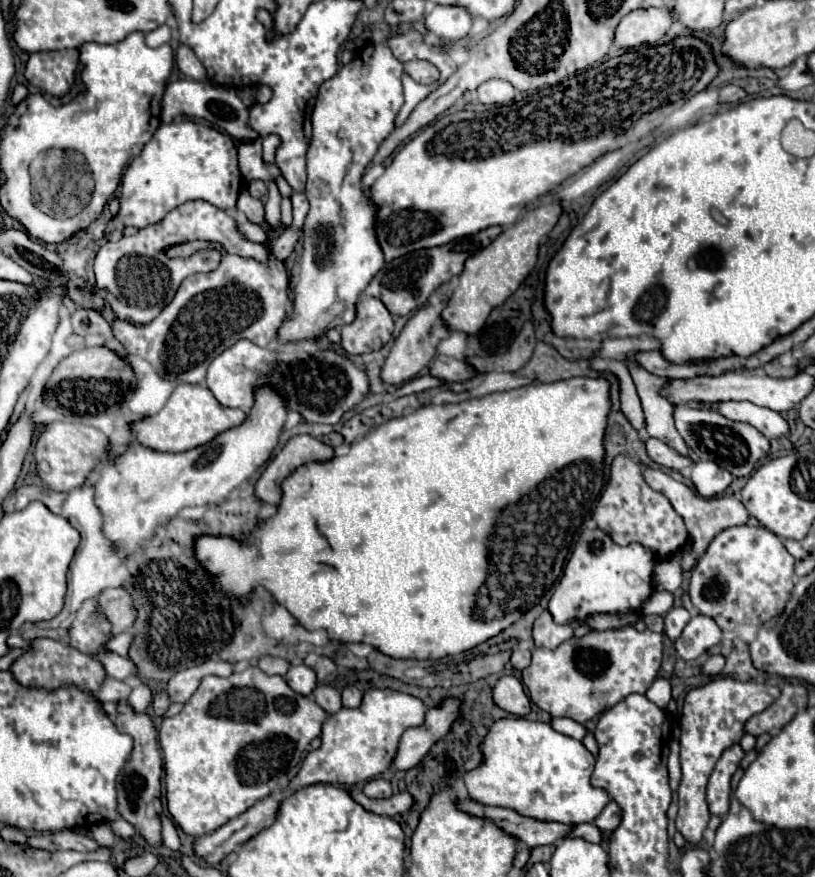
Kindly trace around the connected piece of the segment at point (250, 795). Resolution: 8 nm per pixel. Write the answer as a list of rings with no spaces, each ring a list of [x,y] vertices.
[[[248,667],[230,677],[204,677],[198,691],[176,717],[160,723],[160,747],[164,755],[166,803],[176,825],[192,837],[202,837],[230,819],[242,815],[256,801],[268,797],[282,783],[282,777],[298,765],[310,741],[320,735],[328,713],[306,695],[298,695],[280,675],[268,675]]]

